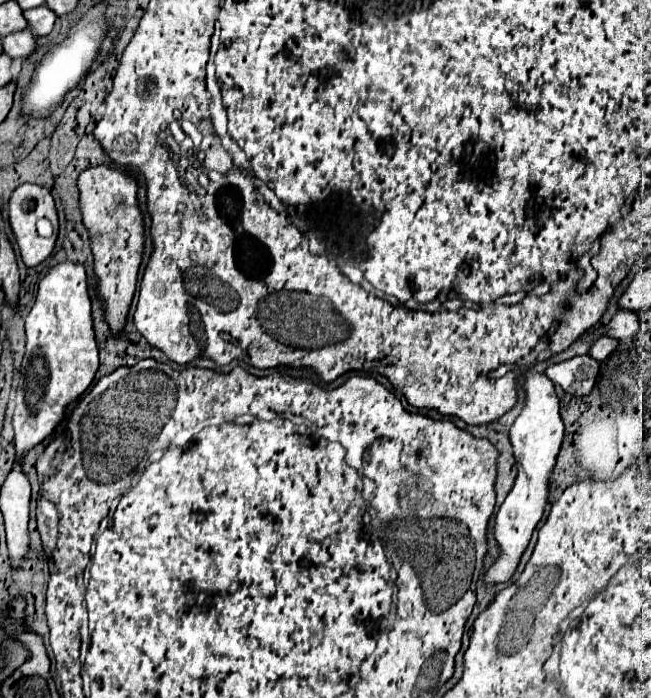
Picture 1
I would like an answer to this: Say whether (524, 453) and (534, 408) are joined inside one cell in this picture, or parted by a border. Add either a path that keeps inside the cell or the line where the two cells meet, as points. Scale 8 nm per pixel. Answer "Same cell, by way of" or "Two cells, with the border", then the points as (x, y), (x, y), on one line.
Same cell, by way of (526, 451)

